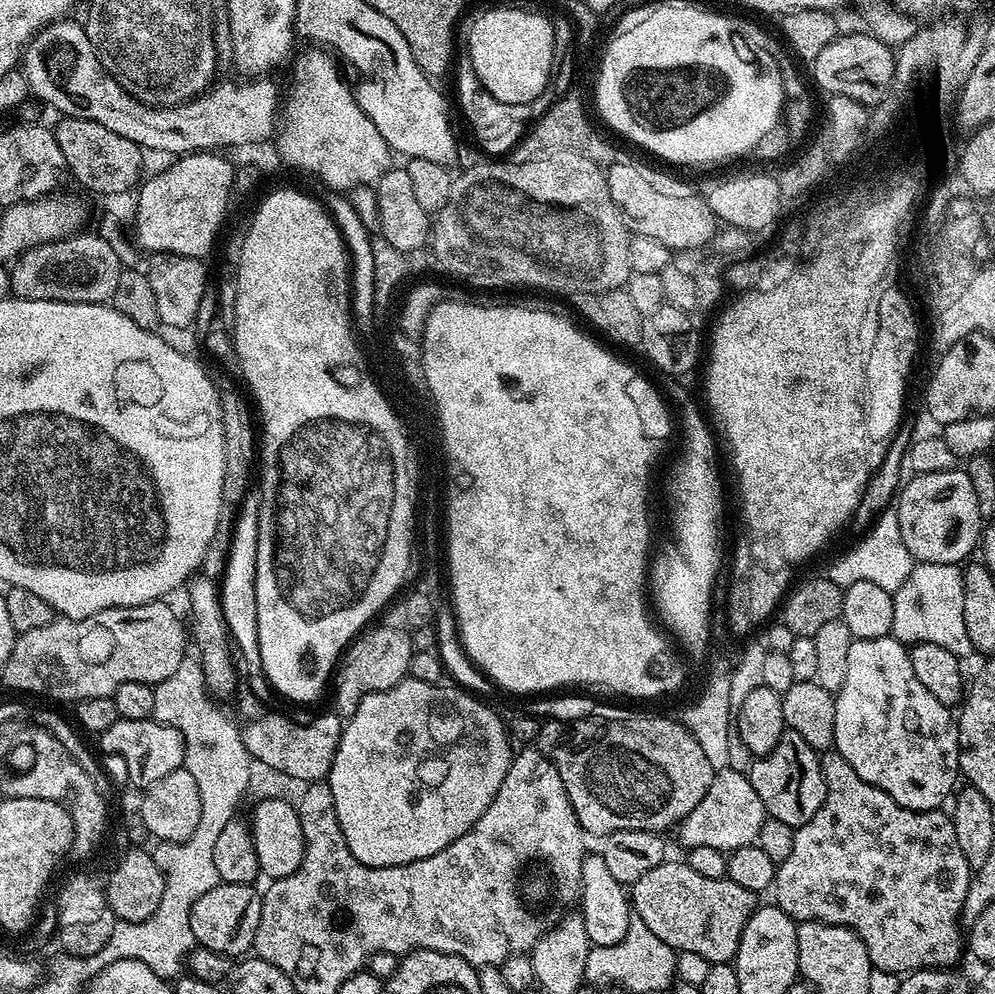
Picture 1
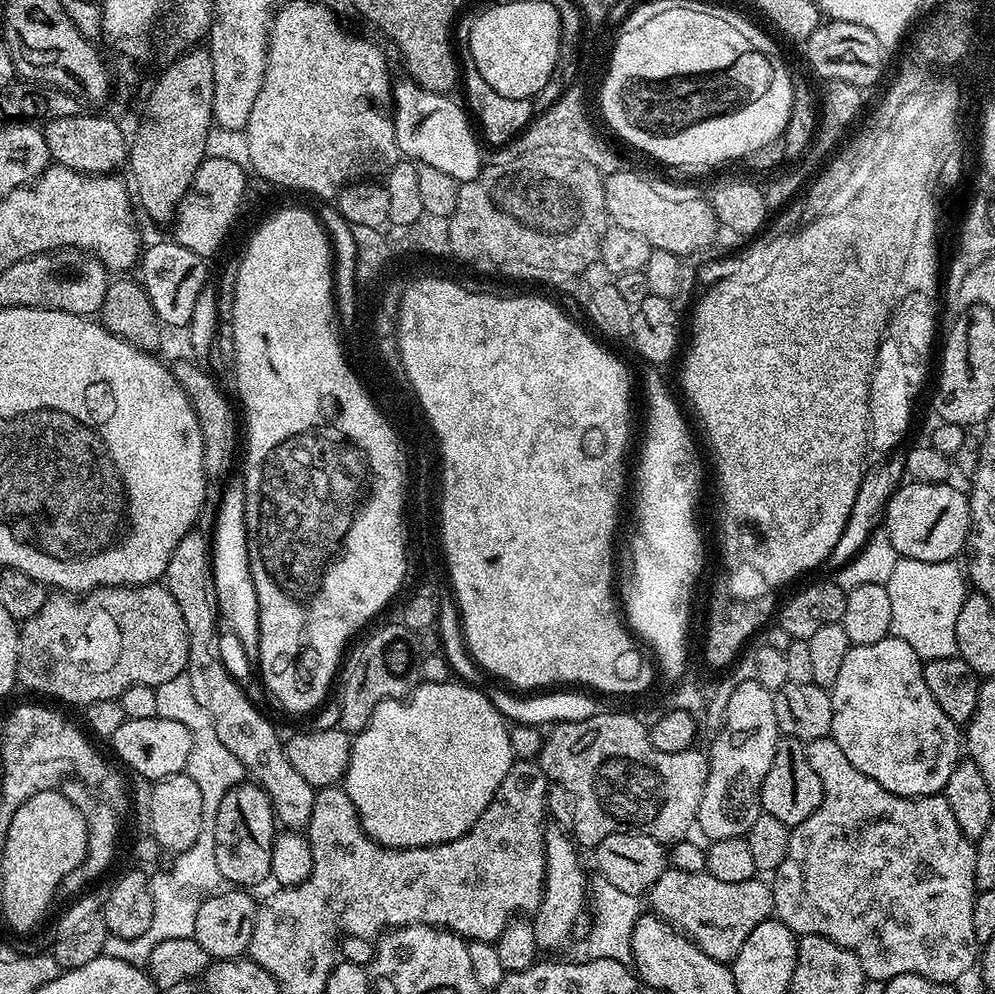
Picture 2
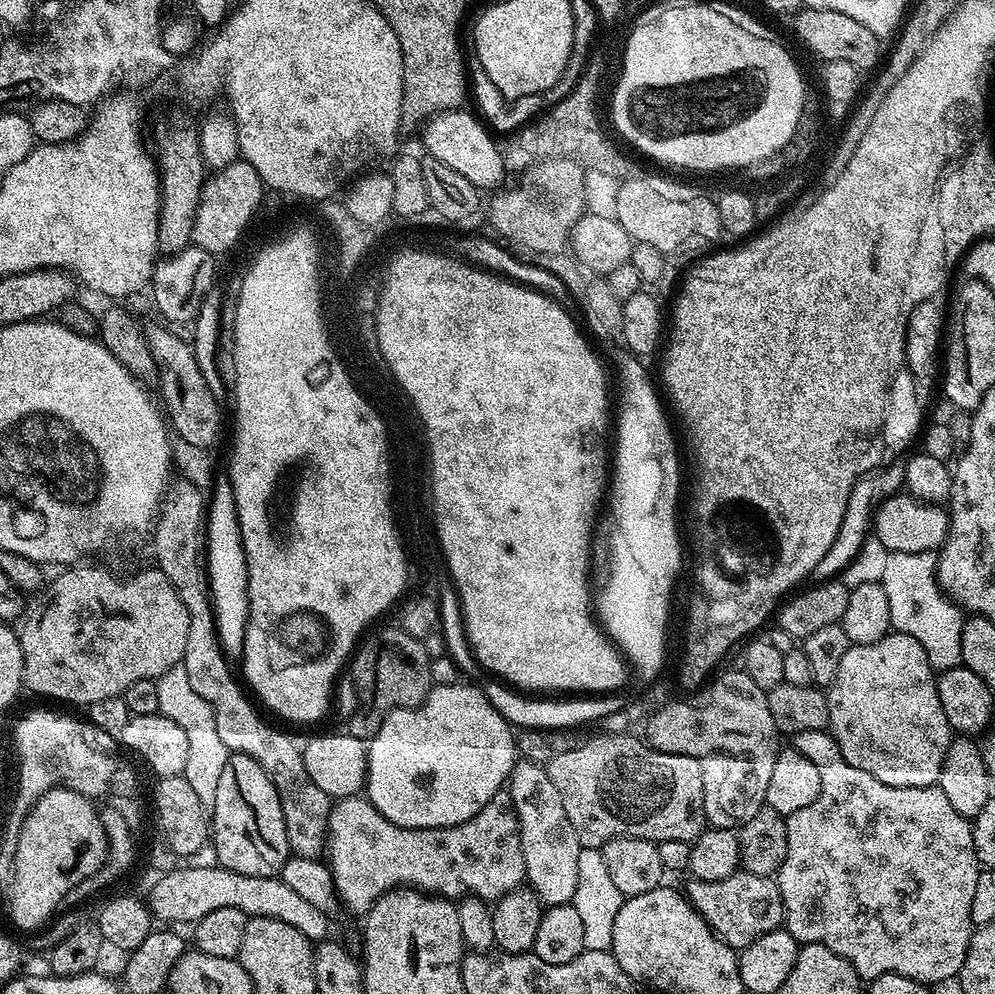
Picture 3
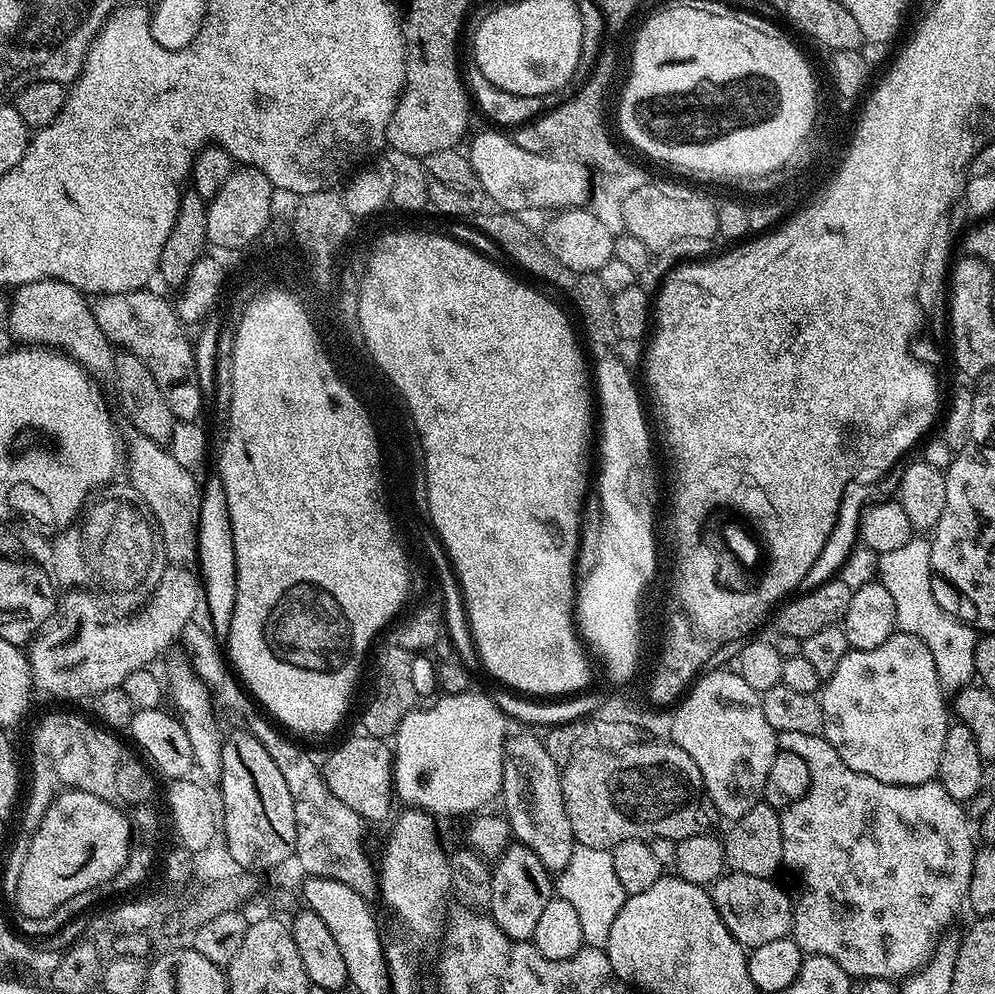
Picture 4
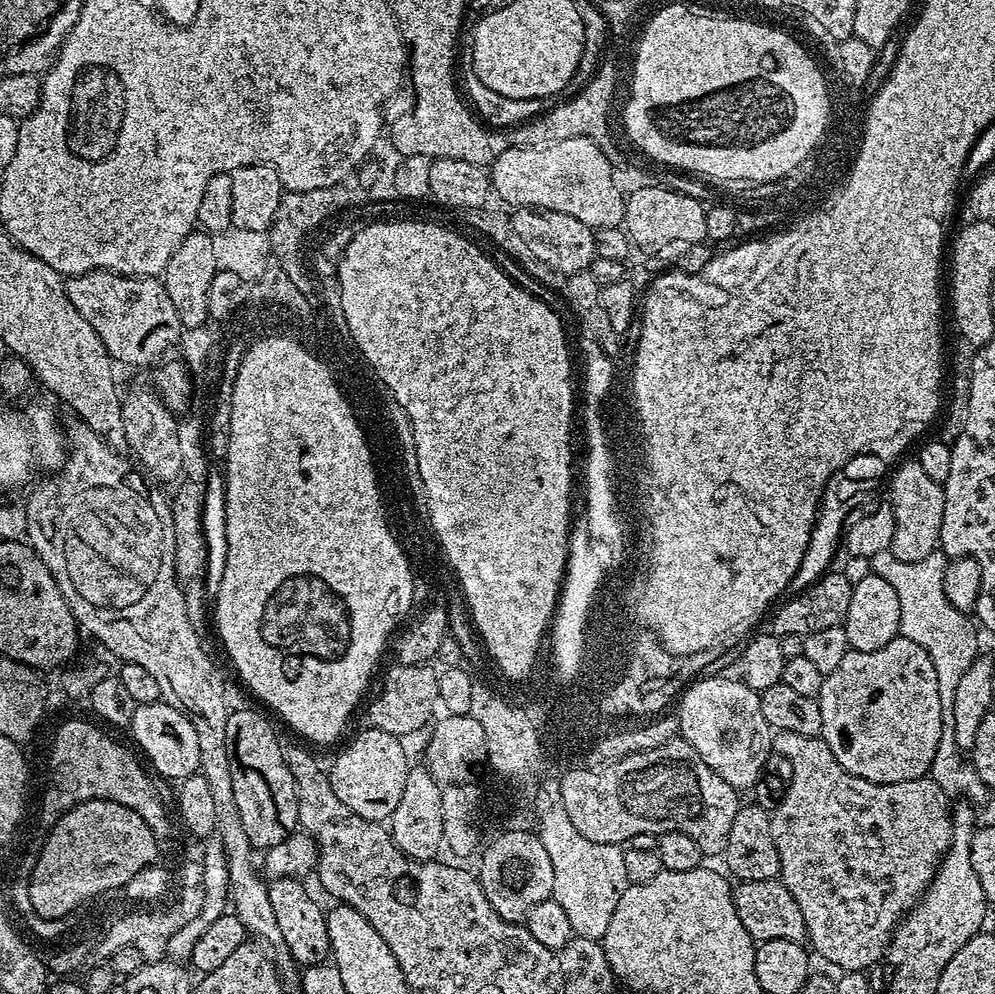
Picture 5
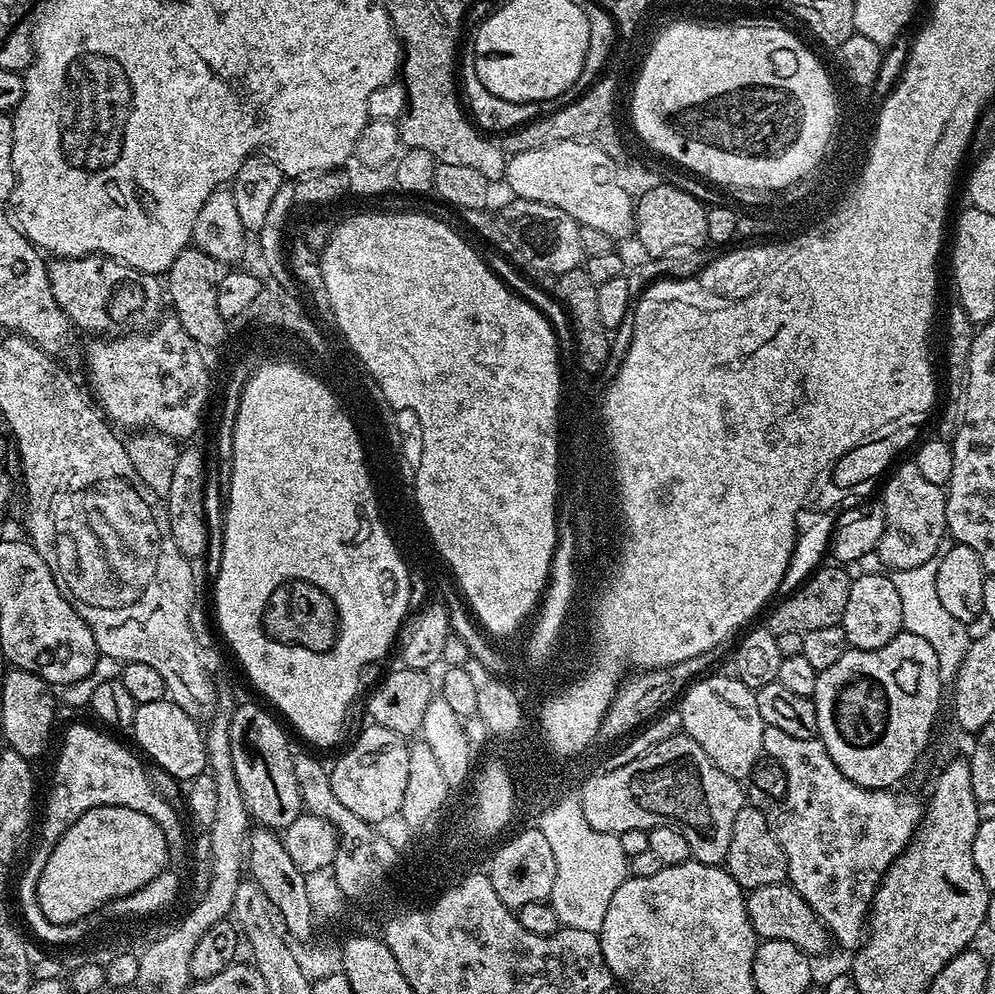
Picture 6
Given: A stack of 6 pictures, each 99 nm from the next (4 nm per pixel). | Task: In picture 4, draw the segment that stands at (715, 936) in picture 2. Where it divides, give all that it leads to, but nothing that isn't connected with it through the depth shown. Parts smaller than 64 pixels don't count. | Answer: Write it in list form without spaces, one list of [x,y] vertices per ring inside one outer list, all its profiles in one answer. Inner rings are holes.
[[[725,871],[723,876],[719,876],[716,883],[711,885],[710,895],[722,922],[726,922],[726,930],[734,934],[734,938],[745,949],[751,950],[762,946],[766,942],[778,942],[778,938],[789,938],[792,931],[792,898],[791,895],[776,885],[775,879],[753,878],[751,874],[741,872]]]

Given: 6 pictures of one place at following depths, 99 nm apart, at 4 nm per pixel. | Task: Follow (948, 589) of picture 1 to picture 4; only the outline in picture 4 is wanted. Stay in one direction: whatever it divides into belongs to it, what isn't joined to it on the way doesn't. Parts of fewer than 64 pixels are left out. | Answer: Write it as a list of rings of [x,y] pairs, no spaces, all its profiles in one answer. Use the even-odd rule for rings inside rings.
[[[913,538],[906,542],[906,546],[898,546],[898,550],[880,553],[878,582],[886,586],[886,590],[890,590],[890,598],[894,598],[897,629],[906,634],[914,634],[922,638],[922,642],[926,642],[930,654],[934,654],[934,670],[938,670],[941,688],[967,688],[976,676],[974,650],[978,632],[971,623],[963,624],[958,617],[951,616],[936,601],[932,580],[934,581],[934,573],[930,562],[930,543],[927,539]]]

